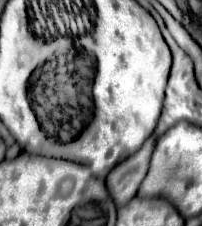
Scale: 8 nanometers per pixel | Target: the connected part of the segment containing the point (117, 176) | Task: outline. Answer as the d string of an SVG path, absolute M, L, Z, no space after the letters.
M151 135L137 153L133 153L129 159L119 163L109 175L107 175L107 187L117 203L117 207L123 207L129 199L133 199L139 191L141 181L147 175L153 149L157 145L157 135Z

